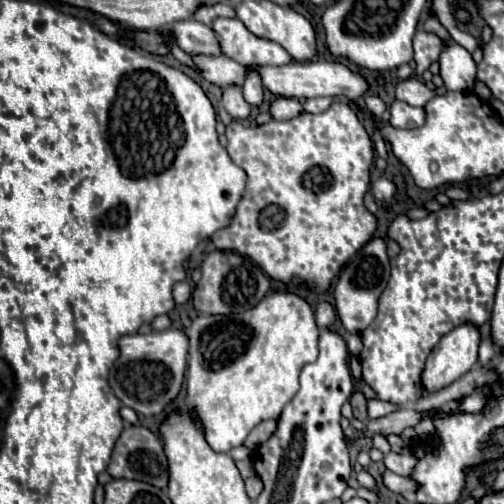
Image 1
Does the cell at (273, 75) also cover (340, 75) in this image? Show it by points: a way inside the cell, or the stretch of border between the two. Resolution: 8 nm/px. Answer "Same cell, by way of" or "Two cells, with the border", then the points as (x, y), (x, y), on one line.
Same cell, by way of (290, 72), (329, 77)

